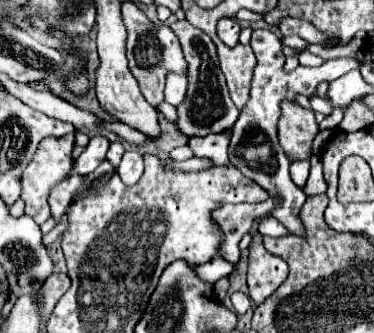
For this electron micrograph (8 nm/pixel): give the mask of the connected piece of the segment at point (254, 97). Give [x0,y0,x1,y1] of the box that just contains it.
[230,29,358,237]

